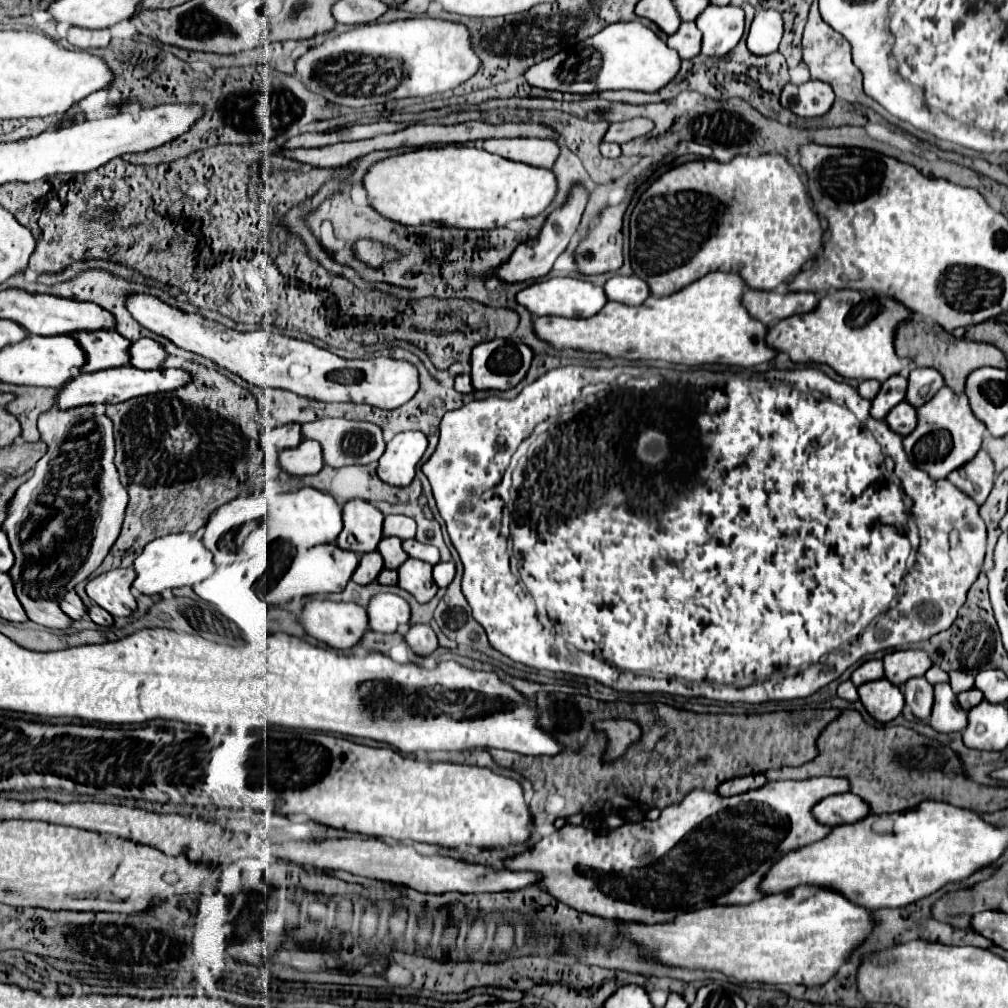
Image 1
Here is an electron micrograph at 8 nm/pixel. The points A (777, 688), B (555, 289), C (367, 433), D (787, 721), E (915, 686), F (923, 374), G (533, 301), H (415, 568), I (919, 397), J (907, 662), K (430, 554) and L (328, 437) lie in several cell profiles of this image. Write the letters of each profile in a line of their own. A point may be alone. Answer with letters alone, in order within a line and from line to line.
A
B G
C L
D
E
F I
H
J
K

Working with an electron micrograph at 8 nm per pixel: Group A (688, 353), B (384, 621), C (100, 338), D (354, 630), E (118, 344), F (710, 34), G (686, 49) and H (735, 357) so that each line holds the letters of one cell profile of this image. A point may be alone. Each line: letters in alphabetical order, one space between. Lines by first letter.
A H
B
C E
D
F
G

